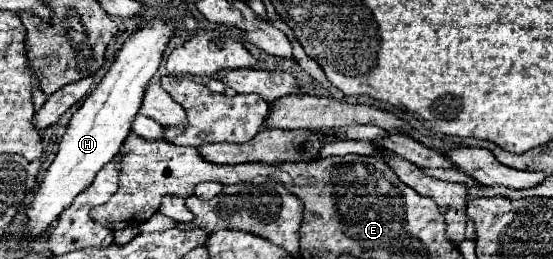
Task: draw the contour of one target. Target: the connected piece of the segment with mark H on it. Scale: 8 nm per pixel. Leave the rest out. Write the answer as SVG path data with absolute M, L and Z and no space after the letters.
M150 21L148 25L132 33L130 39L118 51L116 61L102 77L98 87L86 97L80 109L72 115L66 133L60 139L56 159L48 167L34 201L26 209L26 215L30 219L26 233L30 237L38 237L42 231L46 231L50 223L58 219L60 213L74 201L74 197L94 181L96 173L120 151L124 139L130 135L132 119L136 117L142 105L144 91L160 67L164 47L170 41L172 31L174 25L162 21Z

